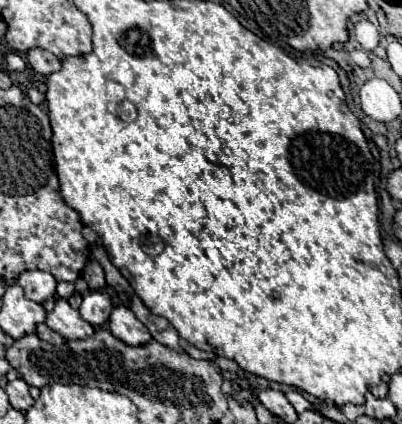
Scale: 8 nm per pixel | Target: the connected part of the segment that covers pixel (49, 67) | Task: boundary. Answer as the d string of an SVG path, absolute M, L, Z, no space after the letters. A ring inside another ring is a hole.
M41 48L29 50L27 52L27 62L35 72L45 74L45 76L49 76L49 74L53 74L61 68L61 60L55 54L51 54L47 50L41 50Z

